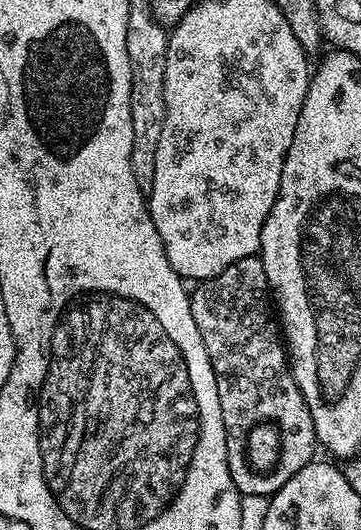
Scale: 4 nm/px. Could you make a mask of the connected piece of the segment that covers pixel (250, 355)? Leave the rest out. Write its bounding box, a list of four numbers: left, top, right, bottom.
[190,254,318,497]

